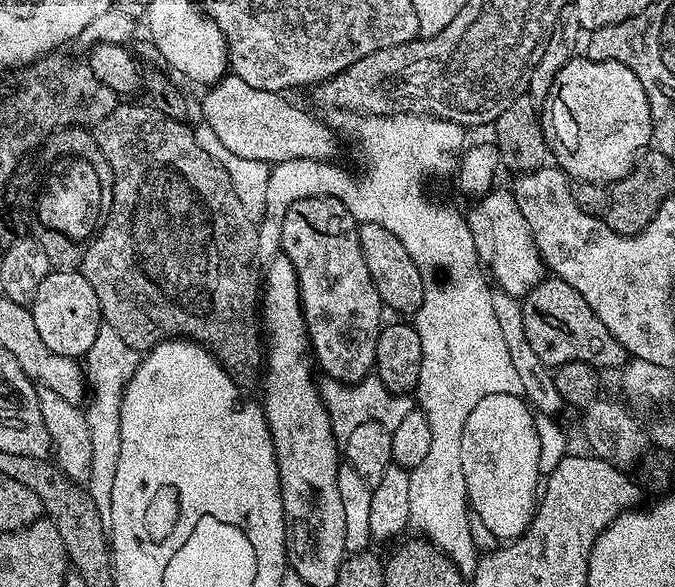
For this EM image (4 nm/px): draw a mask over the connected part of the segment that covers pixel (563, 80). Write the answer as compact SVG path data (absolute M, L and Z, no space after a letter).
M572 58L556 75L551 102L550 152L555 163L573 181L615 182L632 171L645 147L643 144L647 140L649 143L654 121L652 111L648 108L648 95L644 93L642 82L627 66L617 60Z

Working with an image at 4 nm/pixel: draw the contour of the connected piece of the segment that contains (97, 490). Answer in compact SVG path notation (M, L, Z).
M101 323L98 338L94 338L94 346L90 346L87 356L82 360L86 369L86 384L90 389L86 415L92 439L92 472L87 478L86 487L88 496L94 498L94 506L98 506L102 526L107 529L110 529L110 498L114 495L114 474L118 474L118 450L122 446L122 398L141 359L141 353L126 346L118 330Z

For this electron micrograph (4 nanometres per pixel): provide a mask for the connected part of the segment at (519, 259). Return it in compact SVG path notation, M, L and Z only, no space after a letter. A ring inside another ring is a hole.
M499 186L493 187L487 194L479 197L480 205L466 212L468 228L472 231L476 254L481 265L492 264L492 272L496 280L517 298L532 291L542 279L542 261L532 234L522 218L522 210L518 210L515 191Z

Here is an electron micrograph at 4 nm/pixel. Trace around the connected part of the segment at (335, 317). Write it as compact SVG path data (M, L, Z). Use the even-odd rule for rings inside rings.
M308 196L305 200L298 200L289 207L288 213L286 213L283 220L279 221L278 228L280 228L280 240L284 243L284 248L282 248L283 255L287 256L290 263L294 266L296 277L300 283L300 305L304 308L304 325L308 327L310 348L314 353L315 359L318 361L318 364L318 359L320 359L320 364L325 368L326 371L324 372L329 377L342 380L347 384L355 384L364 380L373 371L376 363L376 340L380 336L380 329L382 327L382 319L380 320L382 301L376 285L372 283L372 276L368 273L364 255L360 249L360 229L358 222L352 216L351 207L345 204L343 199L335 196Z

